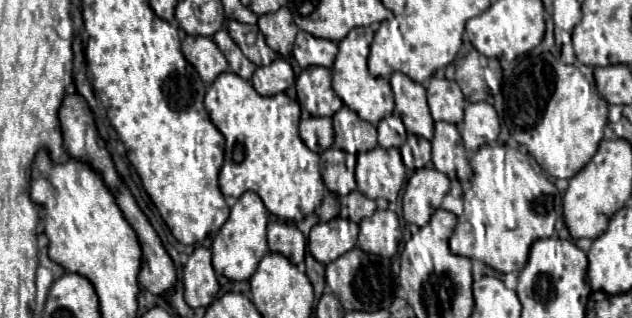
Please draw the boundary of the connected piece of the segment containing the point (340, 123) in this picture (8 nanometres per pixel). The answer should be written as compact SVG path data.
M342 107L338 113L334 113L332 121L334 121L334 147L346 153L362 153L378 145L376 127L360 119L352 109Z

